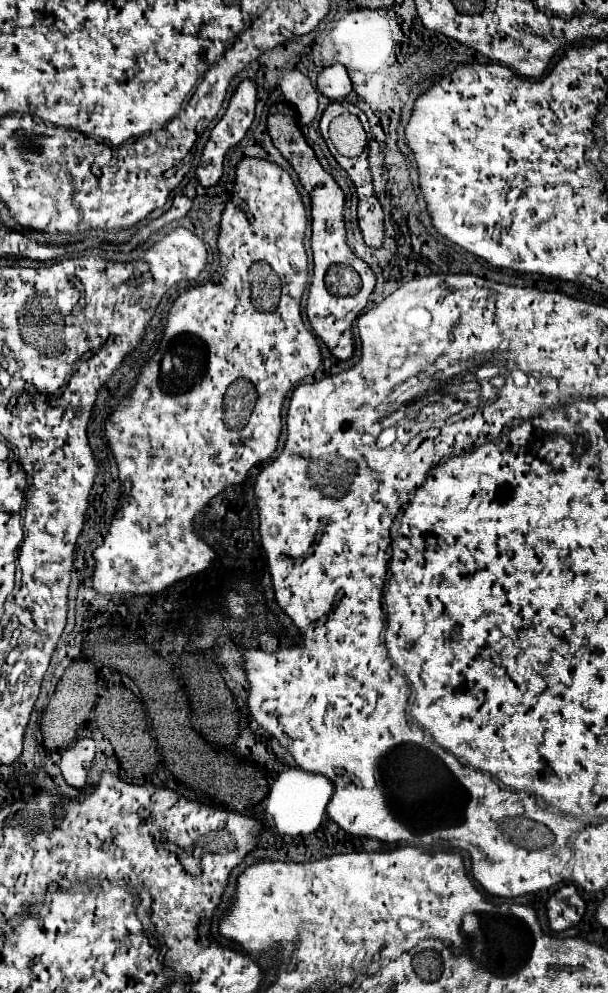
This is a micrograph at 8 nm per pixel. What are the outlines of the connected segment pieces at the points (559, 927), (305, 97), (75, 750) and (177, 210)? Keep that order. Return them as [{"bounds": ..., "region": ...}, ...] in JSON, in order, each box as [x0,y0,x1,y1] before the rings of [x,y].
[{"bounds":[547,885,585,931],"region":[[[575,885],[561,887],[547,901],[547,917],[553,931],[563,931],[577,925],[583,913],[585,913],[585,901],[581,899]]]},{"bounds":[281,71,317,125],"region":[[[287,71],[281,81],[281,91],[285,101],[289,101],[297,109],[299,125],[311,125],[317,117],[317,91],[311,81],[299,71]]]},{"bounds":[61,739,95,789],"region":[[[79,739],[77,743],[73,743],[63,753],[63,759],[61,759],[61,773],[65,781],[75,789],[83,789],[87,781],[87,773],[93,765],[93,759],[95,759],[93,739]]]},{"bounds":[149,195,193,233],"region":[[[177,195],[177,197],[173,199],[173,207],[171,207],[167,213],[163,213],[159,219],[151,221],[151,225],[149,225],[149,227],[151,227],[151,231],[155,233],[155,231],[163,229],[165,225],[169,225],[171,221],[177,221],[177,219],[185,217],[185,215],[191,211],[191,207],[193,207],[193,199],[191,199],[191,197]]]}]

